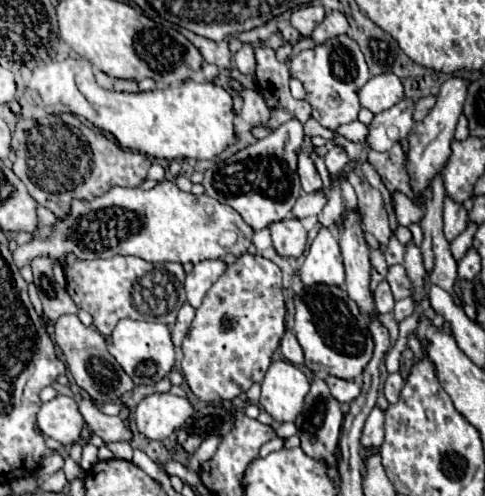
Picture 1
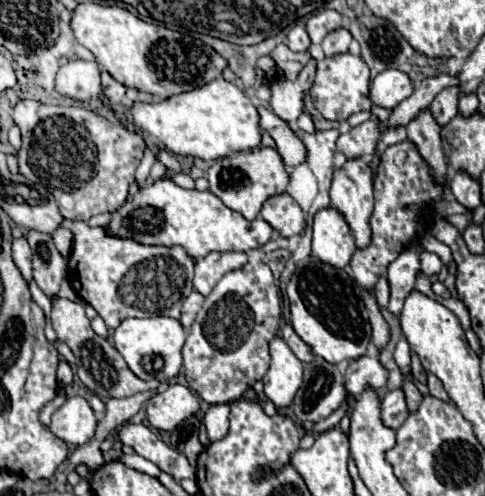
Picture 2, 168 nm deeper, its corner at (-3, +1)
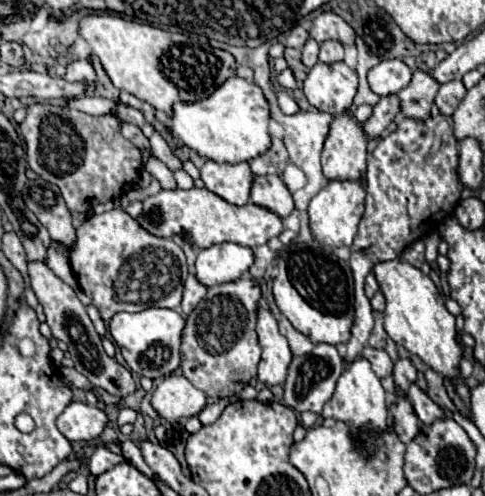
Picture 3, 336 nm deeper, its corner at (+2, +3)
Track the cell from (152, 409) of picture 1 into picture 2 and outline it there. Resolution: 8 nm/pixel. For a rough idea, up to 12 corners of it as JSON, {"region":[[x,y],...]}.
{"region":[[172,384],[146,404],[156,430],[174,430],[200,410],[188,386]]}

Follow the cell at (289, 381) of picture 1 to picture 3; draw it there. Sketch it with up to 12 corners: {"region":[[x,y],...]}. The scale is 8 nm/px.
{"region":[[259,308],[257,334],[263,348],[257,378],[283,386],[293,354],[277,320]]}

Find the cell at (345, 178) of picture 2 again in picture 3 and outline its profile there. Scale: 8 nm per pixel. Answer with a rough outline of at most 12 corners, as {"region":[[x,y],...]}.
{"region":[[335,116],[321,154],[327,180],[363,180],[367,136]]}

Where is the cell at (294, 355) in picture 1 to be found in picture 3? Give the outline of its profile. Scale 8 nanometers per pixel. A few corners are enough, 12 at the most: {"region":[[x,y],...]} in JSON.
{"region":[[287,318],[279,332],[289,340],[293,356],[303,356],[315,344],[297,332]]}

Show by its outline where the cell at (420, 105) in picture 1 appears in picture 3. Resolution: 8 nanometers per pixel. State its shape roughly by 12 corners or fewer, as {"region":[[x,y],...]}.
{"region":[[461,80],[441,84],[435,106],[451,116],[465,96]]}

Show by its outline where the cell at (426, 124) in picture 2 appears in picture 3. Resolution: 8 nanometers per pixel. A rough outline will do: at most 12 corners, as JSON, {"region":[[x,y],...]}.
{"region":[[417,70],[399,92],[401,116],[427,120],[439,84]]}

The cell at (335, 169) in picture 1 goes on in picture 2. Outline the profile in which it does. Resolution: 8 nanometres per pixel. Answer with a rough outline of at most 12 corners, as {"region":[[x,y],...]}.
{"region":[[378,118],[342,132],[336,142],[346,158],[374,156],[382,136]]}

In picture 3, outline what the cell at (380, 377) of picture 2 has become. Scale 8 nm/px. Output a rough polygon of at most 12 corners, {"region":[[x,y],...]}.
{"region":[[365,346],[361,358],[371,364],[379,378],[393,372],[385,350]]}

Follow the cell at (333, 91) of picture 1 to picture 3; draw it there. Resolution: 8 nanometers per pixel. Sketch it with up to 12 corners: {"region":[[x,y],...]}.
{"region":[[317,62],[305,96],[339,116],[353,104],[357,72],[345,62]]}

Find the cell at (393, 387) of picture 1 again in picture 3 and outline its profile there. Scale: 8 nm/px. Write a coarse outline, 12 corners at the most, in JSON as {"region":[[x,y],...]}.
{"region":[[417,386],[409,400],[421,422],[443,418],[443,410]]}

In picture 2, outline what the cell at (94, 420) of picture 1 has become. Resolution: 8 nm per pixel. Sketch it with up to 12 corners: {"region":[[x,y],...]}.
{"region":[[144,424],[120,430],[120,442],[174,480],[194,478],[184,454]]}

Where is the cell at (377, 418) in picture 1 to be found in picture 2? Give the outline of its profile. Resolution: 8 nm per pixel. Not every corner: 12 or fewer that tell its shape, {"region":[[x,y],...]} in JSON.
{"region":[[402,388],[382,400],[382,422],[400,428],[408,418]]}

